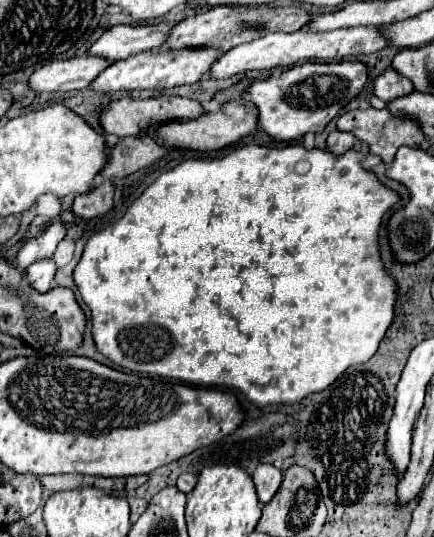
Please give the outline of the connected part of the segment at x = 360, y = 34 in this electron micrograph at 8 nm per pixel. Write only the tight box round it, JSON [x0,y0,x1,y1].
[210,28,388,78]

